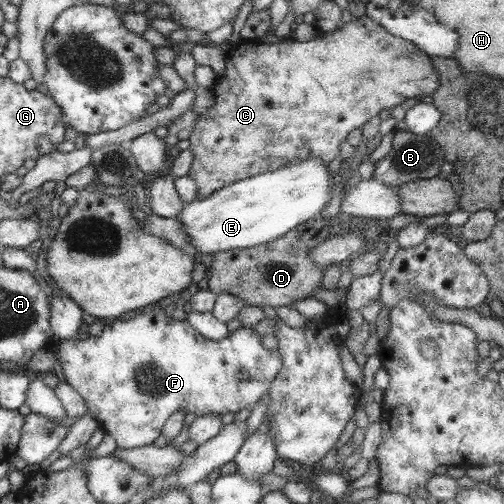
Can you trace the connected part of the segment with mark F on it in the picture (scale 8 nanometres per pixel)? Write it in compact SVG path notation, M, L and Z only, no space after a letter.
M155 308L151 312L137 314L134 318L129 318L124 322L115 320L112 326L105 326L99 336L89 337L87 340L78 340L77 338L69 340L60 340L57 348L57 363L61 366L61 370L65 376L65 383L69 385L75 392L81 395L86 406L86 412L89 413L100 425L105 434L111 436L116 448L121 450L125 448L138 448L141 446L151 445L155 439L161 434L166 418L180 410L184 414L195 414L203 416L204 414L223 415L227 412L237 412L242 408L251 408L263 394L266 394L269 383L277 377L279 369L281 369L281 358L277 349L267 350L261 345L261 336L253 327L239 327L227 337L221 340L207 340L198 334L189 326L185 320L174 320L172 316L167 317L163 309Z

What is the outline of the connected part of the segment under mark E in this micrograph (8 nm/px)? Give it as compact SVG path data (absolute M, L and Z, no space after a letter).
M308 158L297 161L297 164L293 163L273 169L271 172L245 177L243 180L218 188L205 198L199 200L194 198L191 202L184 203L181 212L174 217L182 226L180 231L186 234L188 242L196 250L197 258L208 259L215 252L251 248L271 242L298 224L313 218L318 212L321 212L325 201L331 198L329 196L330 183L327 167L322 163L322 160Z

